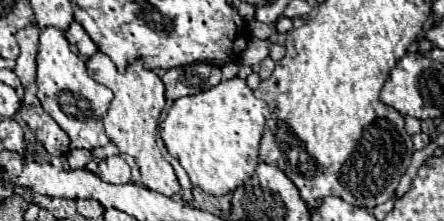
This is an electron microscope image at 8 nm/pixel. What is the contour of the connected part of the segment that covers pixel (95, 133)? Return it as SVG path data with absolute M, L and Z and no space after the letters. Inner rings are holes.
M46 27L40 35L38 43L38 75L36 75L36 85L38 85L38 99L44 107L44 111L66 131L70 137L70 151L84 147L84 149L94 149L108 145L110 139L104 133L102 127L102 117L108 111L108 105L112 101L112 91L100 83L96 83L88 71L84 61L70 51L70 45L64 37L64 31L56 27Z

